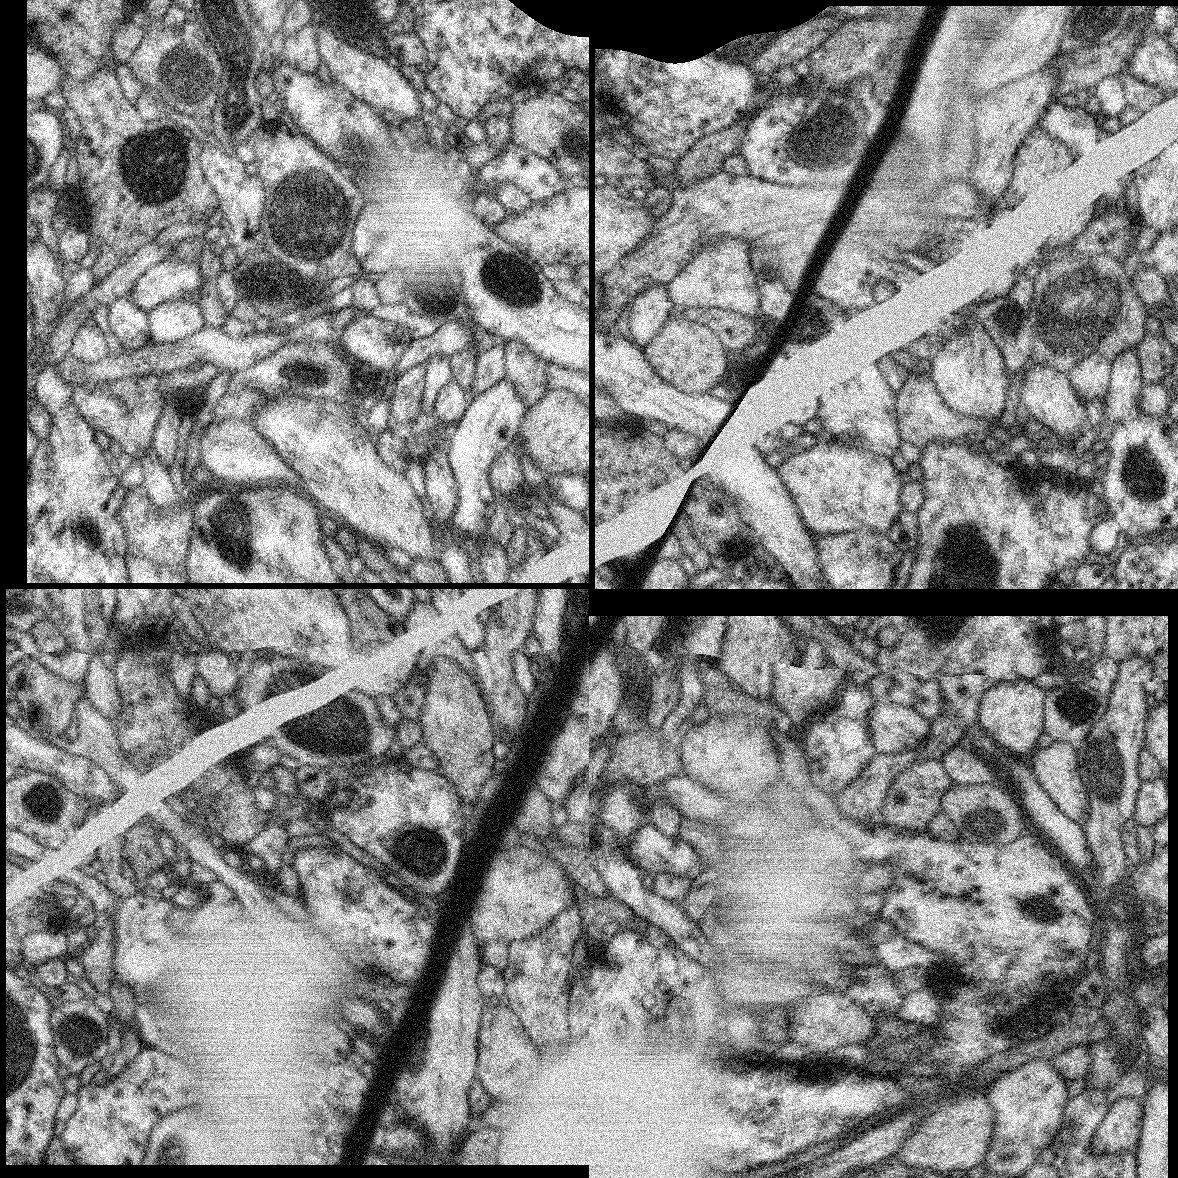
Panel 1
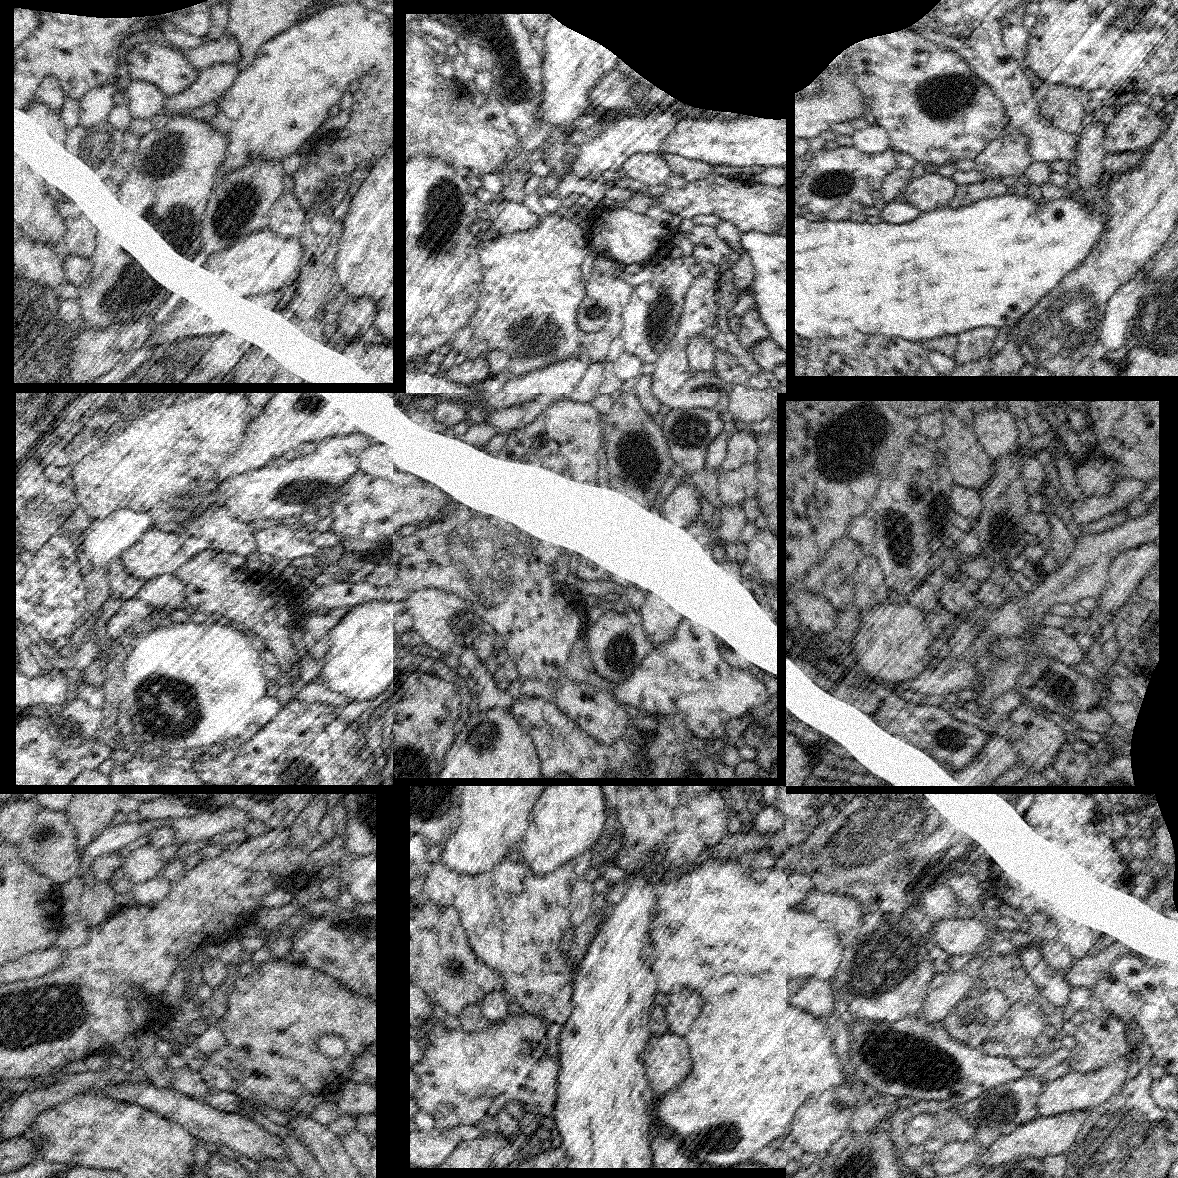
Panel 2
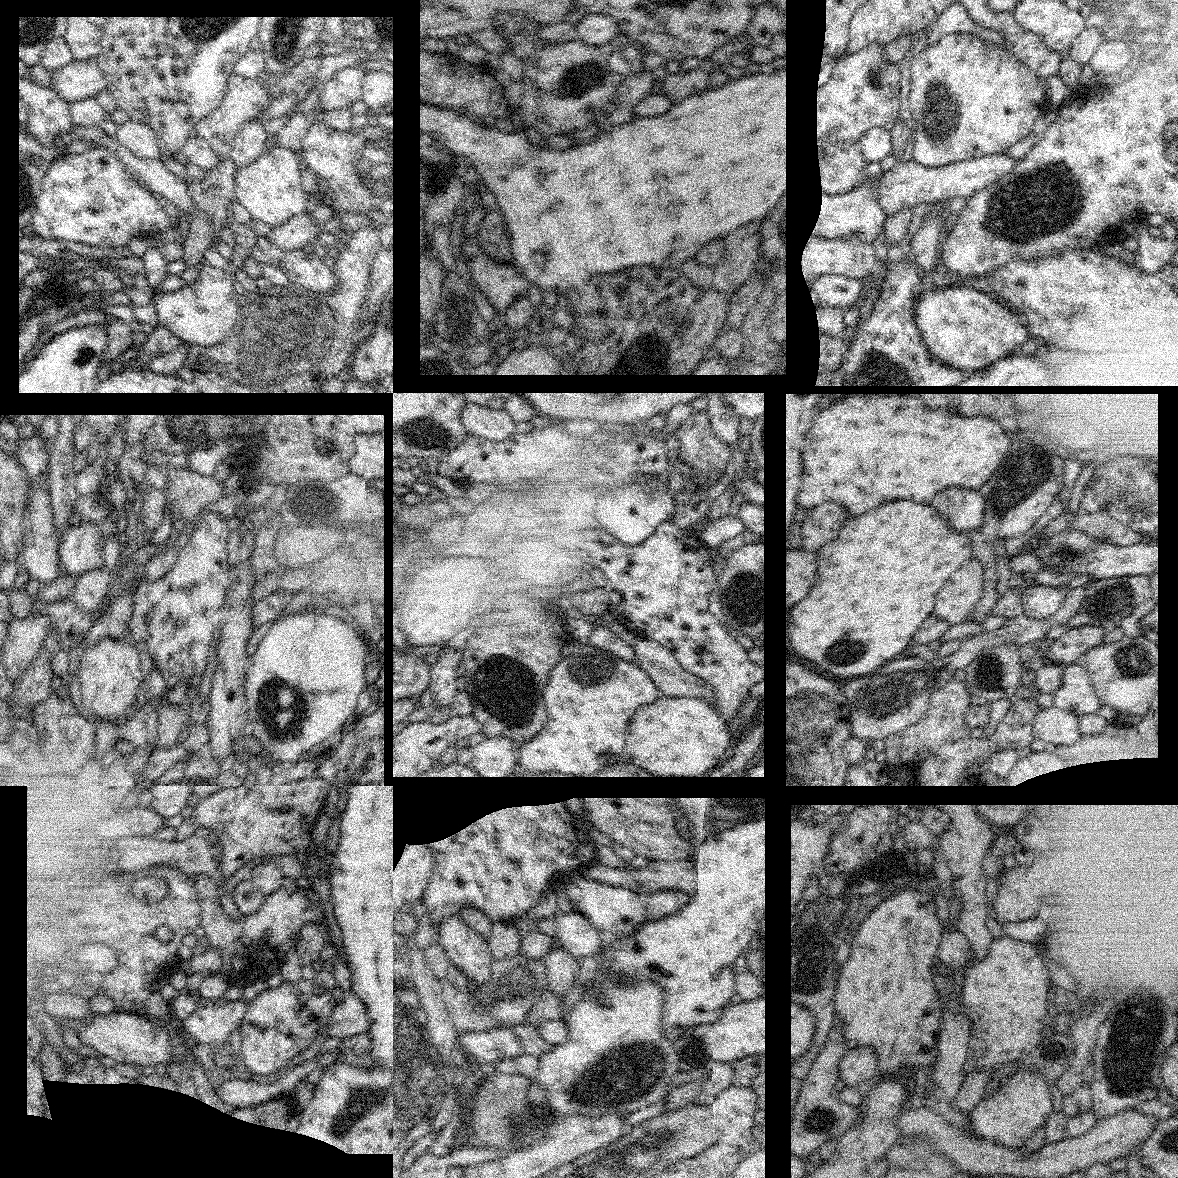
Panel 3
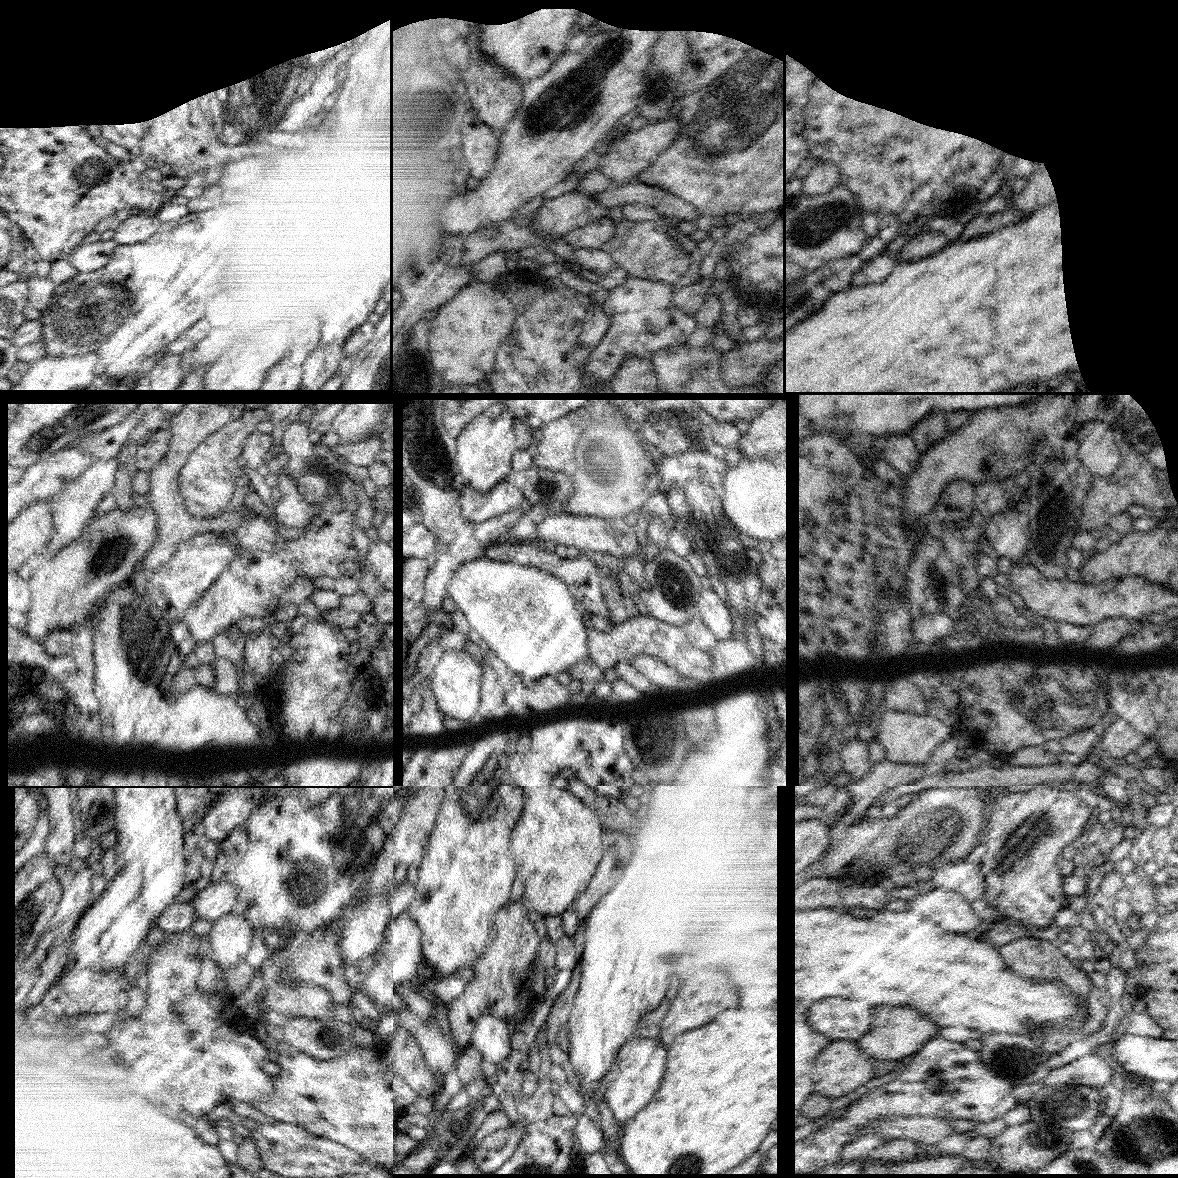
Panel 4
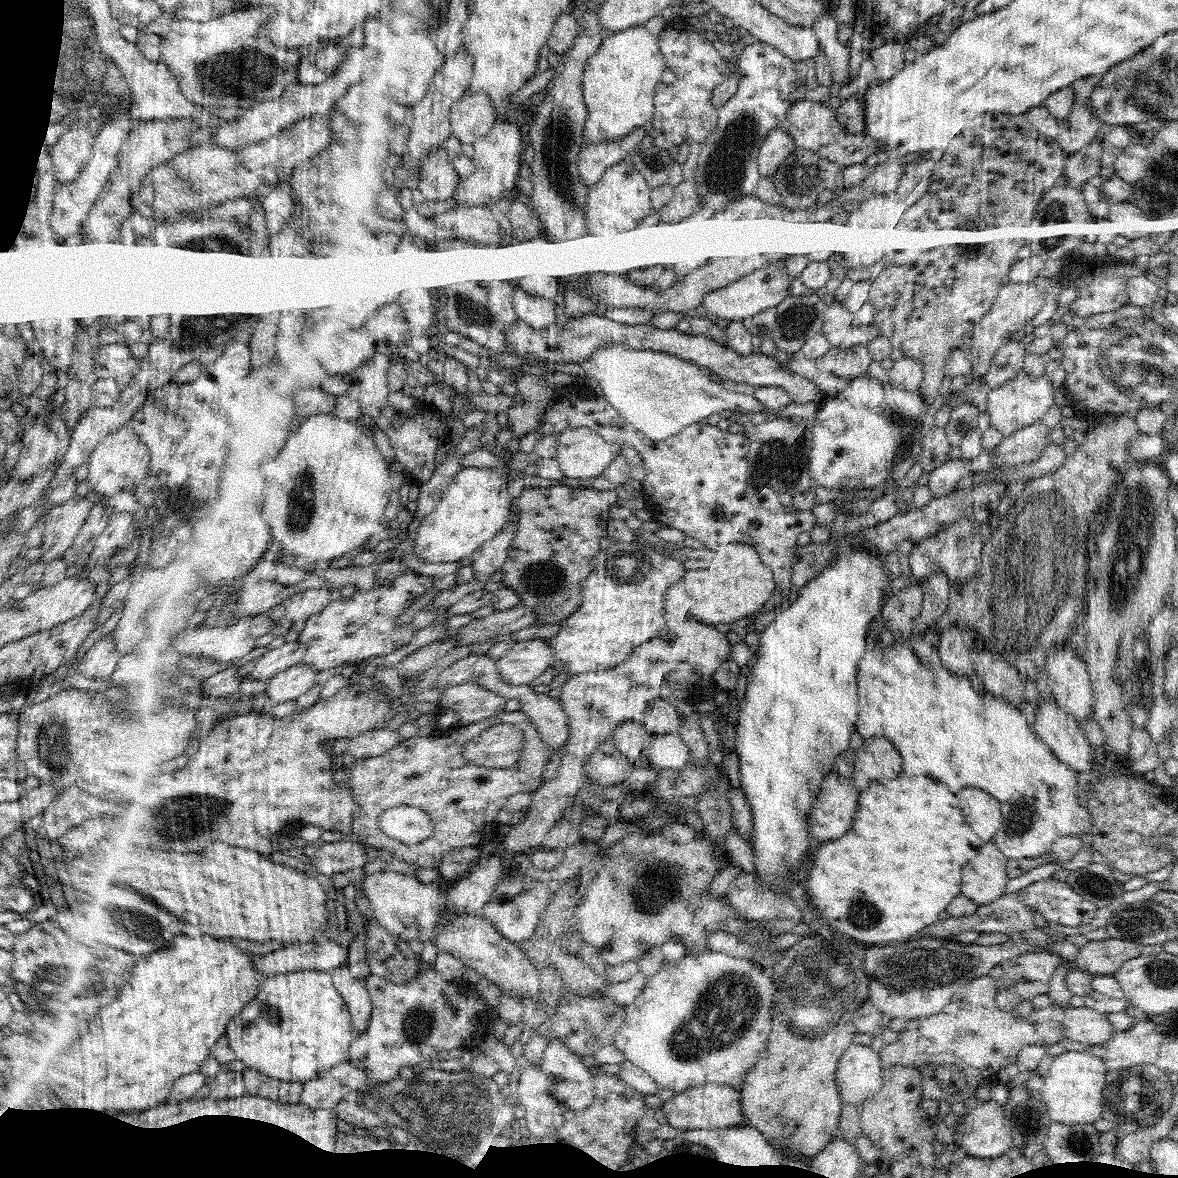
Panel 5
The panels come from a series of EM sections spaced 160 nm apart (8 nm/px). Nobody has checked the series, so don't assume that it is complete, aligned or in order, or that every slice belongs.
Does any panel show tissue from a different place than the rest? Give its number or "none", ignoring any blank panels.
1

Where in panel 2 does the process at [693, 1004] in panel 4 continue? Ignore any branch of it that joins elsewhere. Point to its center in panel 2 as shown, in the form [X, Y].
[683, 1012]

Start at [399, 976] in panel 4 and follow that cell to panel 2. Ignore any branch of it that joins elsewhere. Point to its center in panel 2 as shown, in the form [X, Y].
[366, 878]

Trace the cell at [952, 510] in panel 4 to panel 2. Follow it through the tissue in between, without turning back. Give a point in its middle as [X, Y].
[974, 344]

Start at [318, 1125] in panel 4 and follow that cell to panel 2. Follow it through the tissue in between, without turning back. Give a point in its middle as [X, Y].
[274, 1016]

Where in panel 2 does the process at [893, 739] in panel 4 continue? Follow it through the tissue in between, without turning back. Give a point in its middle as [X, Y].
[894, 640]

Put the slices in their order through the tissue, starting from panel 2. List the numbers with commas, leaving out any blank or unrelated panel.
2, 3, 5, 4

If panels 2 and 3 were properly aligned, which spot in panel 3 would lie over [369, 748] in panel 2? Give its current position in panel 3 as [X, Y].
[452, 665]

